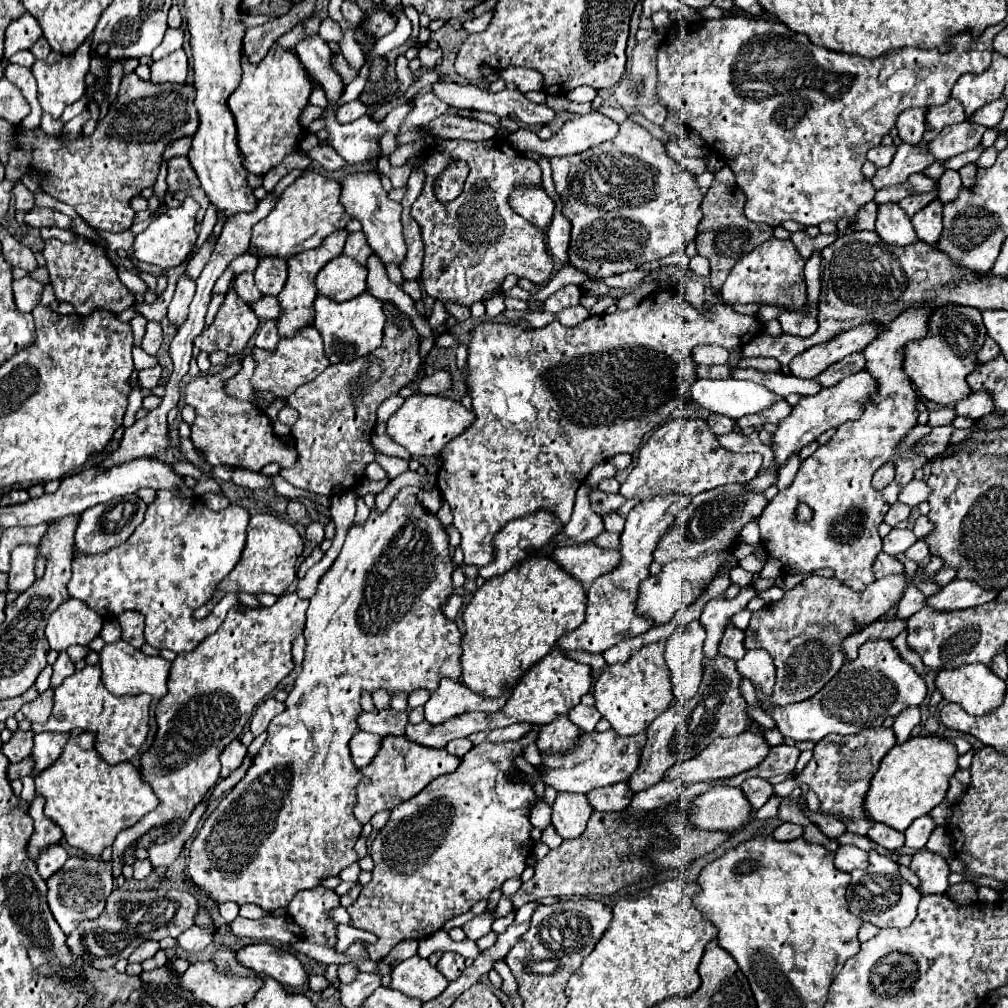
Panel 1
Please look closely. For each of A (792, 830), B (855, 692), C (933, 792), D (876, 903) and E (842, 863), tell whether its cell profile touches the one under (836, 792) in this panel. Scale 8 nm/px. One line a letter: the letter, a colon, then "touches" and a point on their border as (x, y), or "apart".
A: apart
B: touches (848, 734)
C: touches (872, 778)
D: apart
E: apart

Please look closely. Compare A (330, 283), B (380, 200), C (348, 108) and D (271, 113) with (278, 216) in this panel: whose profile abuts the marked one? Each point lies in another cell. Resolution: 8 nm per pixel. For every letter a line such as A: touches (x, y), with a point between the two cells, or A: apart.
A: apart
B: touches (342, 203)
C: apart
D: apart

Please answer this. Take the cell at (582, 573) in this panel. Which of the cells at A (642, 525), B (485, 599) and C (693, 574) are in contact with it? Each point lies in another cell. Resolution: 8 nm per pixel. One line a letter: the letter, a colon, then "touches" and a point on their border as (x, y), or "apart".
A: touches (607, 571)
B: touches (566, 571)
C: apart

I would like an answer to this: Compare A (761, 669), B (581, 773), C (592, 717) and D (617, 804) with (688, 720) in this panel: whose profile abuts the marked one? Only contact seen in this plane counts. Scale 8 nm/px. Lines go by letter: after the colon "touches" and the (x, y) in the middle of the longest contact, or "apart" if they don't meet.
A: touches (738, 670)
B: touches (640, 758)
C: apart
D: touches (630, 788)

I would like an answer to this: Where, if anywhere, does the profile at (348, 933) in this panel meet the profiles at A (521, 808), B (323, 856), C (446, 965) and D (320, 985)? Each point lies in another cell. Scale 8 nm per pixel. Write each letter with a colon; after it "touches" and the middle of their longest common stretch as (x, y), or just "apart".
A: touches (368, 931)
B: apart
C: apart
D: apart

